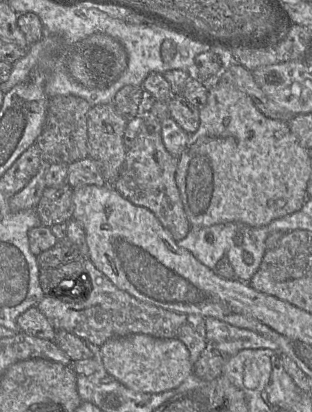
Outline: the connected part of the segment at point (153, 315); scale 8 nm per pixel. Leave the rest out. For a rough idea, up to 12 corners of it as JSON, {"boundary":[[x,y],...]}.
{"boundary":[[88,258],[84,298],[36,306],[56,331],[99,347],[146,334],[178,339],[196,363],[204,317],[139,301]]}

